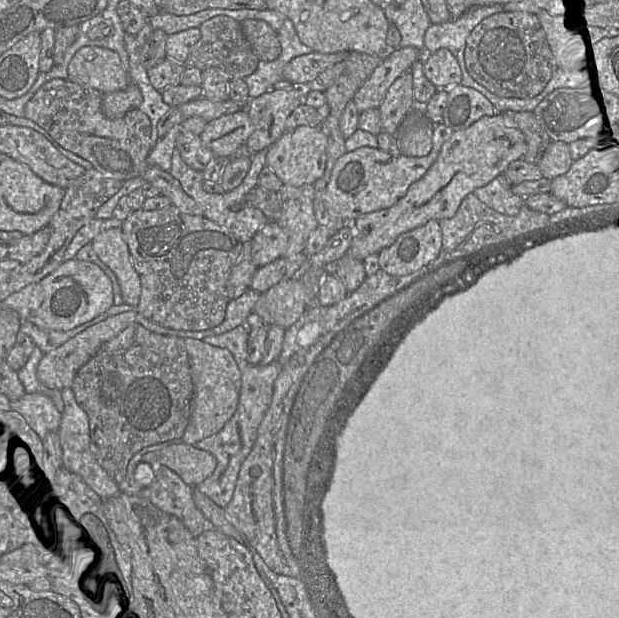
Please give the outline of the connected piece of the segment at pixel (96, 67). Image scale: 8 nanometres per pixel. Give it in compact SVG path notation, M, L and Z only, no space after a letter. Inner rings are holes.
M103 47L80 48L71 59L67 71L71 82L102 94L124 90L131 83L119 55Z

